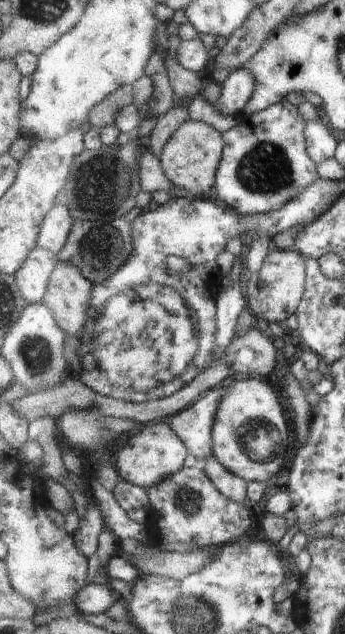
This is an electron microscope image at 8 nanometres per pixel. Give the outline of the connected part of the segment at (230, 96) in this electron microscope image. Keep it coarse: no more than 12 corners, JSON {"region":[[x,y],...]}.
{"region":[[251,68],[233,70],[216,108],[238,116],[254,99],[259,80]]}

